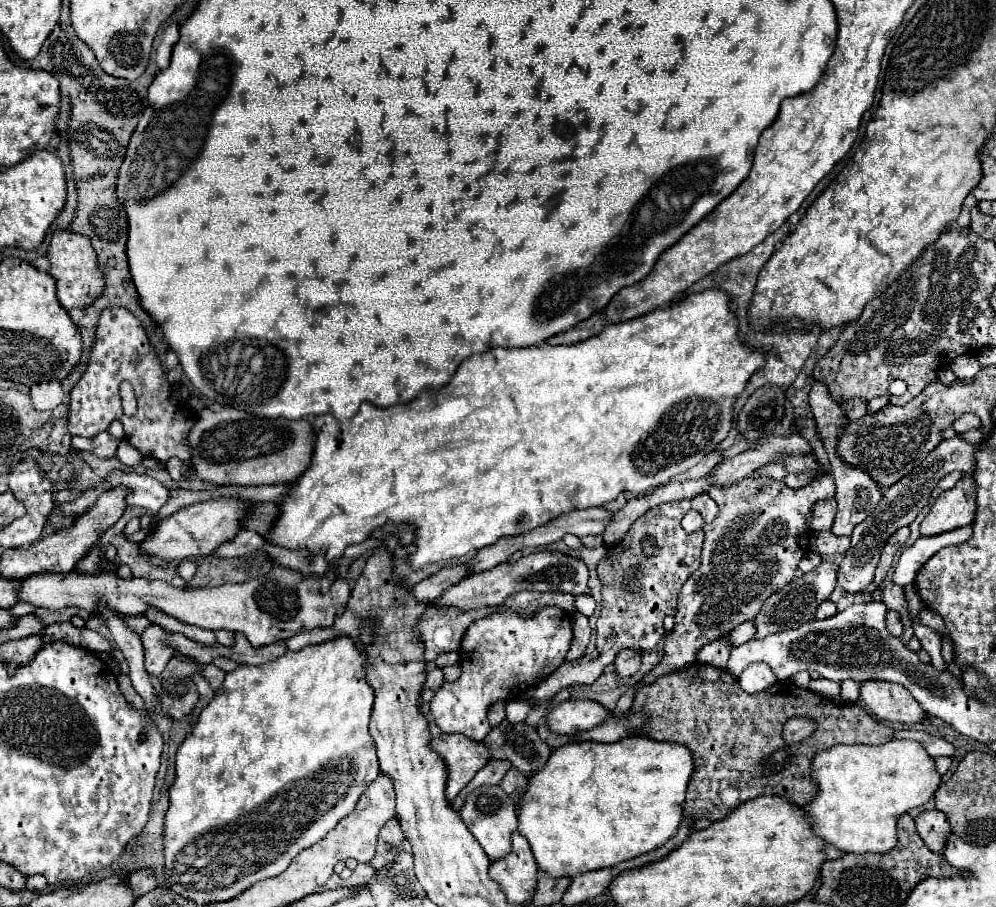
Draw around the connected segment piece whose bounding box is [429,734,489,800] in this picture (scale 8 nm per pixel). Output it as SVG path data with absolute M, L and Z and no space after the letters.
M441 734L439 738L431 740L429 748L435 750L447 766L447 800L453 800L469 784L475 772L483 768L489 760L489 750L481 742L457 734Z

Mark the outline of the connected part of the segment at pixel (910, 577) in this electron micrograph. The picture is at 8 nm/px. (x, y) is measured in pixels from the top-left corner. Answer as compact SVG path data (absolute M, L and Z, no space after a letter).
M971 526L969 528L957 528L953 532L943 532L941 536L921 536L915 544L911 544L909 548L905 548L897 560L895 566L895 574L893 574L893 582L899 586L907 586L915 580L917 572L921 570L921 566L933 556L937 554L941 548L945 546L953 546L953 544L961 544L971 536Z

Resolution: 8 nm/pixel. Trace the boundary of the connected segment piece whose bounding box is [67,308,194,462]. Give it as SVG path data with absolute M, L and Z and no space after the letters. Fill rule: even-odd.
M105 308L95 328L95 340L87 370L83 372L79 382L75 382L69 394L69 434L93 438L97 432L107 430L113 420L119 420L125 428L125 438L143 456L151 456L161 462L177 456L179 460L187 462L191 454L185 438L189 434L189 428L193 427L194 416L185 406L171 404L169 394L172 394L172 388L167 384L167 374L163 372L139 320L125 308ZM125 380L131 382L137 398L137 412L133 416L123 414L121 406L119 384Z

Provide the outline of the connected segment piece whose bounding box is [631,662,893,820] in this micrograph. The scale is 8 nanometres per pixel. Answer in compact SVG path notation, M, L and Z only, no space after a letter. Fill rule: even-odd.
M689 664L685 668L673 670L669 674L659 676L651 684L637 686L635 698L633 698L633 712L649 712L647 722L641 728L641 734L653 740L667 740L675 744L683 744L689 748L693 756L693 776L689 780L687 788L687 800L683 802L683 818L685 820L699 820L699 818L709 818L709 820L721 820L729 810L733 810L735 804L747 802L757 796L781 796L787 798L791 804L803 806L815 796L815 788L811 780L805 780L809 774L809 764L811 758L825 748L837 746L837 744L885 744L891 740L893 728L887 724L879 722L875 716L871 716L863 706L859 704L835 704L829 698L823 698L811 690L803 690L795 684L789 682L777 682L773 688L767 692L757 692L757 694L747 694L737 680L725 672L725 668L713 668L709 664ZM793 716L809 716L815 720L817 730L801 740L799 744L793 744L789 748L783 744L781 738L781 728L783 724L793 718ZM731 788L739 796L735 802L727 804L723 800L723 792Z

